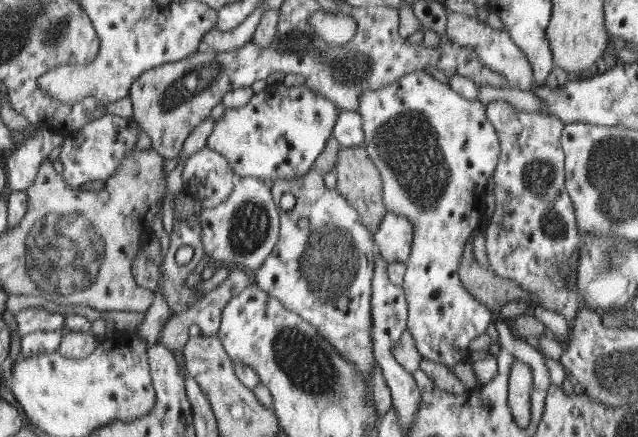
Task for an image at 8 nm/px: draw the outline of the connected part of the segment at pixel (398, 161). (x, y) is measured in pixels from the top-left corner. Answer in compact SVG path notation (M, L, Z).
M425 71L408 73L402 76L400 80L393 84L386 85L380 89L366 89L360 97L360 107L357 109L362 116L362 130L364 130L364 146L368 151L369 157L381 172L381 178L384 182L384 200L388 211L395 214L406 216L410 222L413 222L416 230L416 238L413 240L412 255L405 261L406 271L401 287L405 293L409 310L408 329L415 339L416 350L421 355L421 360L431 361L442 364L446 368L454 368L461 362L470 361L474 355L469 350L468 345L474 337L486 332L486 328L491 322L494 322L495 315L486 306L482 305L475 297L464 289L460 279L458 279L458 269L462 259L463 251L470 236L483 225L485 219L487 183L490 177L493 177L496 169L499 155L499 139L494 126L486 117L486 106L479 100L466 100L459 97L458 93L453 92L449 85L435 79Z

